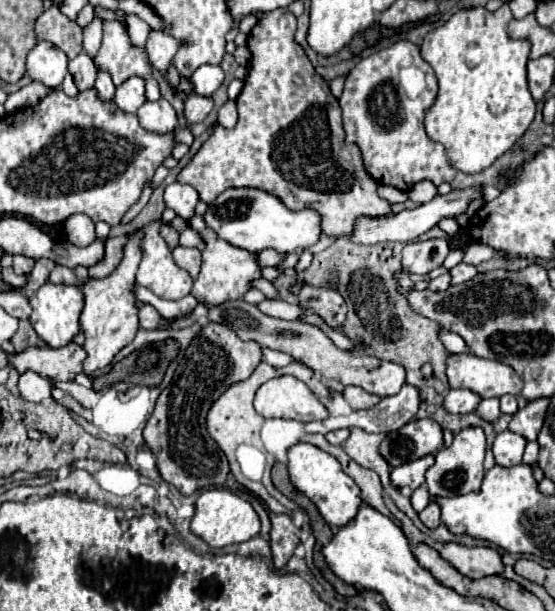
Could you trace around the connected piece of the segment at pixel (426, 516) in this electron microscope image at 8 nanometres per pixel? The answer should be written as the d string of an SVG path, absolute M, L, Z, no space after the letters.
M430 503L424 511L420 511L420 521L428 527L428 529L436 529L442 521L440 521L440 507L436 503Z

